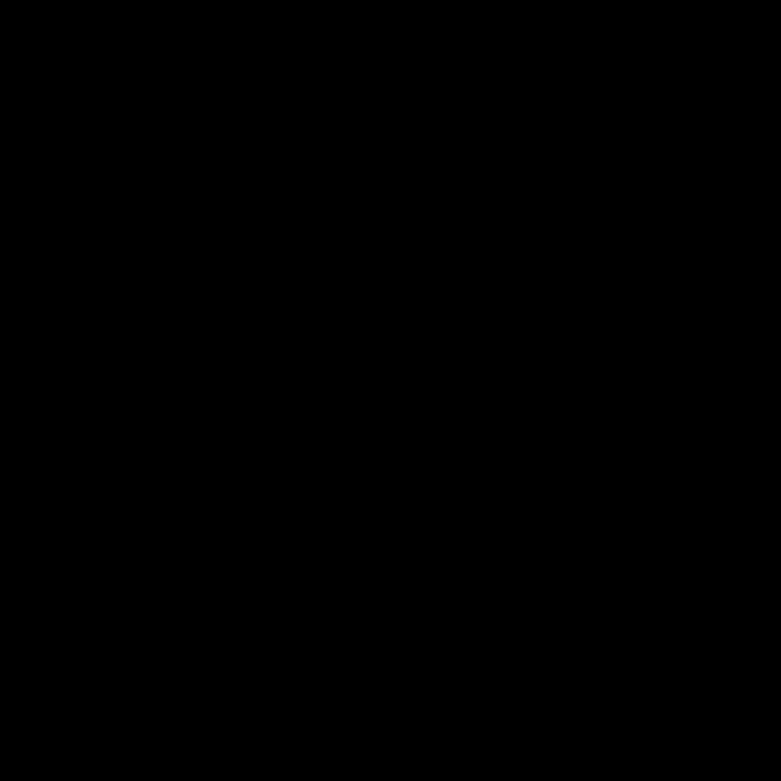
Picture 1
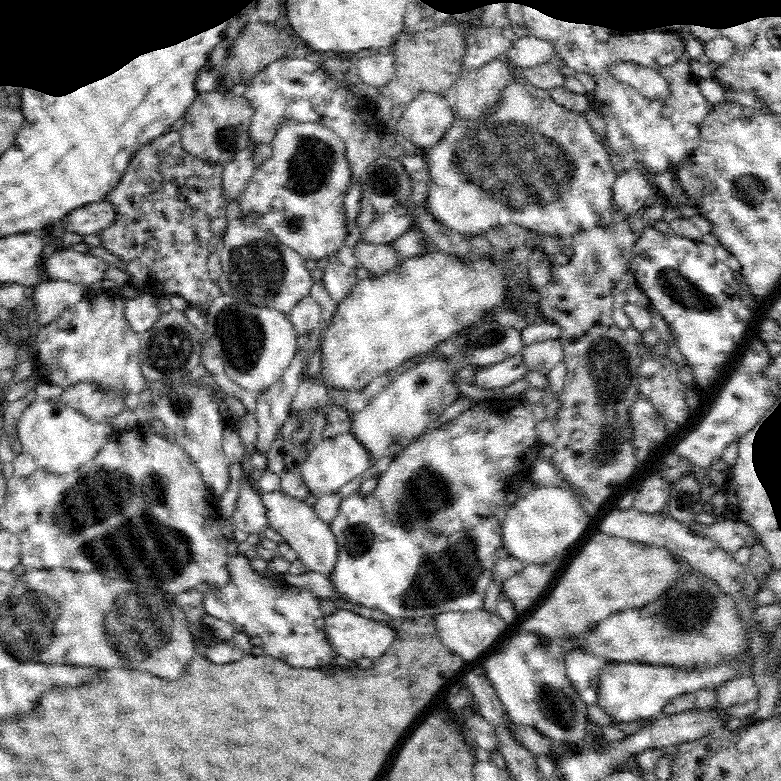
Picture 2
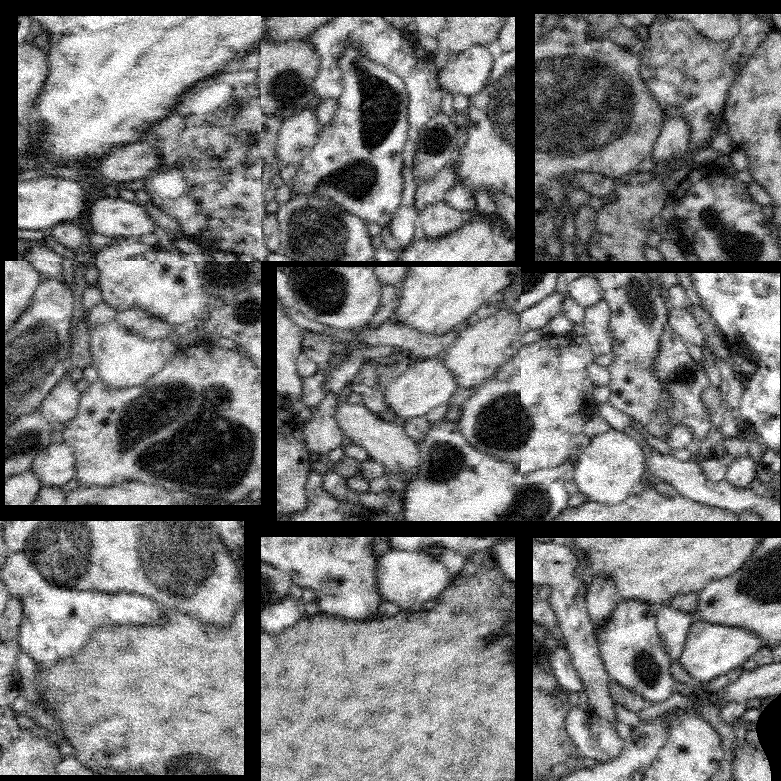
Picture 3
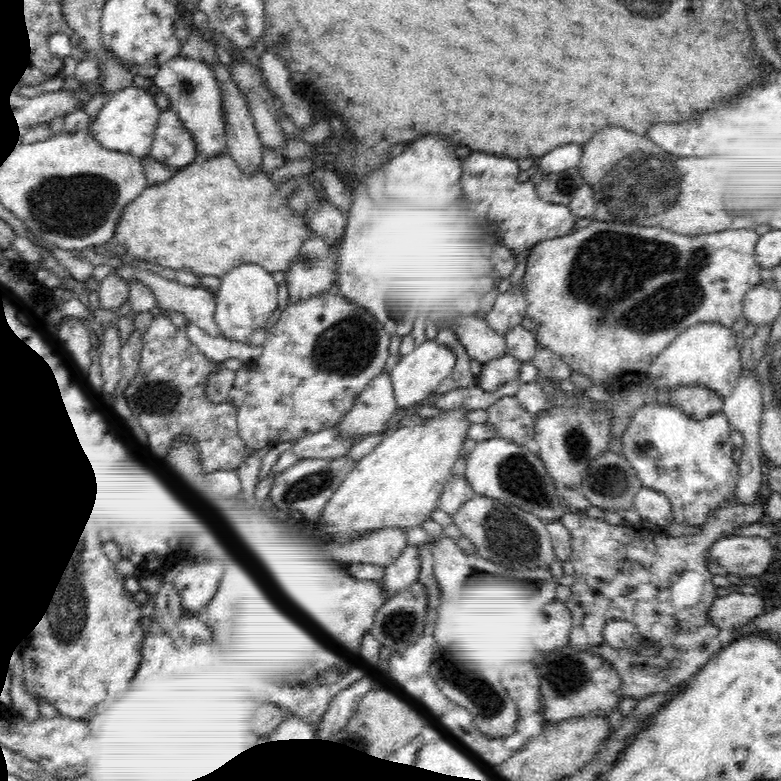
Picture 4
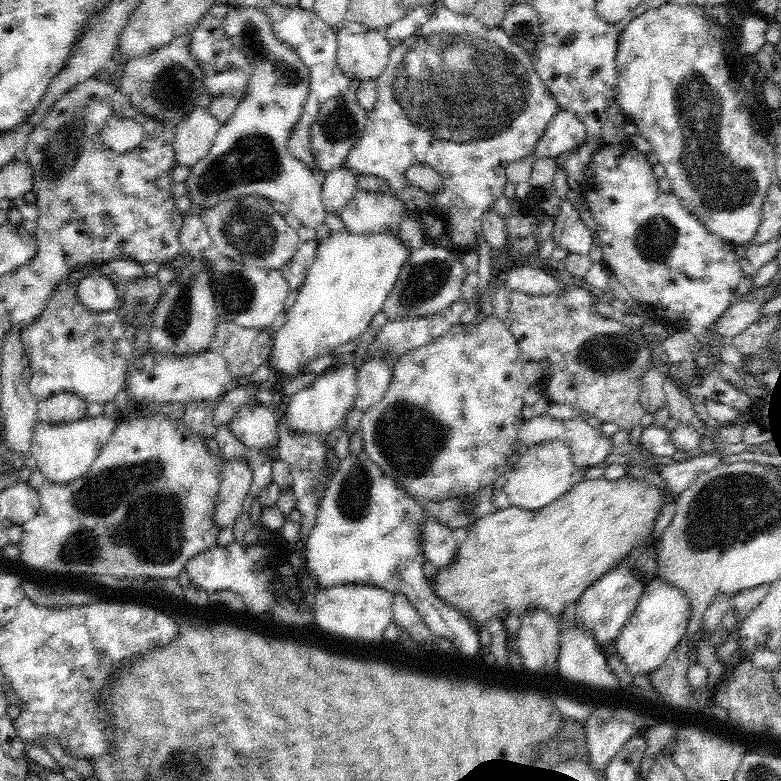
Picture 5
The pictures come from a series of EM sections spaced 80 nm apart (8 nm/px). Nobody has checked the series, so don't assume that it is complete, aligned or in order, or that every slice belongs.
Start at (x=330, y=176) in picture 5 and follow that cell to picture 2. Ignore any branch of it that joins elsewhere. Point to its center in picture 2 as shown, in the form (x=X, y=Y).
(x=384, y=231)

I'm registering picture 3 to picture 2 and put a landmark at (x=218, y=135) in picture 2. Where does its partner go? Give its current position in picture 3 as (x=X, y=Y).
(x=282, y=78)

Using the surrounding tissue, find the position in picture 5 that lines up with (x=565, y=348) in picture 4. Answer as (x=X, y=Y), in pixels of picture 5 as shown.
(x=185, y=433)

